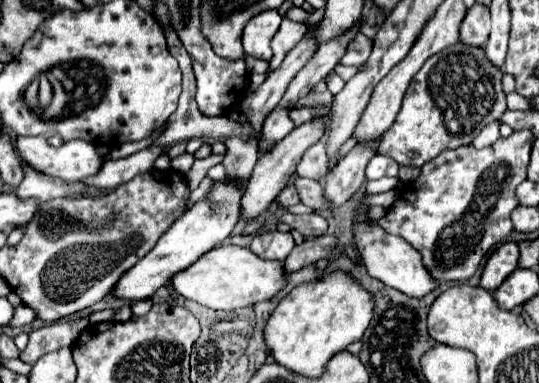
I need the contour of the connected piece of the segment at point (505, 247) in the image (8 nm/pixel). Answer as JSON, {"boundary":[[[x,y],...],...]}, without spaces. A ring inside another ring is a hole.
{"boundary":[[[503,242],[487,260],[483,274],[481,274],[481,286],[489,292],[493,292],[515,268],[517,268],[519,248],[515,242]]]}

